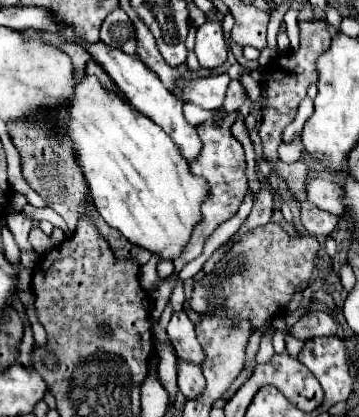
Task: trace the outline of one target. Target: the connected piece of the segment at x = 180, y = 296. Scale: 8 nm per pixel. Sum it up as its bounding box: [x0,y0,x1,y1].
[169,279,186,311]

